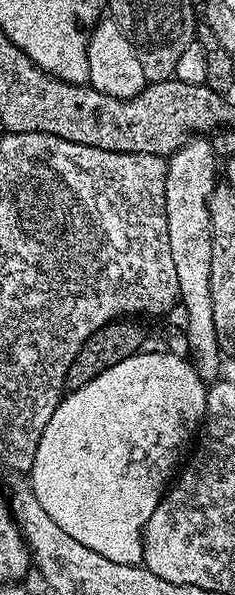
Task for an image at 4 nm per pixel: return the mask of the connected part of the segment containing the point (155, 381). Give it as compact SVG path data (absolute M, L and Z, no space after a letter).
M169 351L146 352L133 353L128 359L108 367L108 371L96 375L96 379L84 383L79 389L67 392L67 397L55 409L53 406L48 419L48 427L44 427L44 435L40 435L40 447L36 447L36 459L28 471L28 477L30 477L28 488L40 503L40 507L44 507L44 511L48 511L48 519L52 519L52 523L56 523L56 527L60 527L66 534L72 535L72 539L76 539L76 543L84 543L84 547L92 547L92 551L96 551L96 555L104 555L104 559L112 559L112 563L124 563L125 565L142 565L142 531L146 528L148 519L152 519L152 511L156 511L156 507L160 503L163 493L171 484L188 446L195 440L202 420L206 418L208 385L202 380L202 376L193 364L186 357Z

